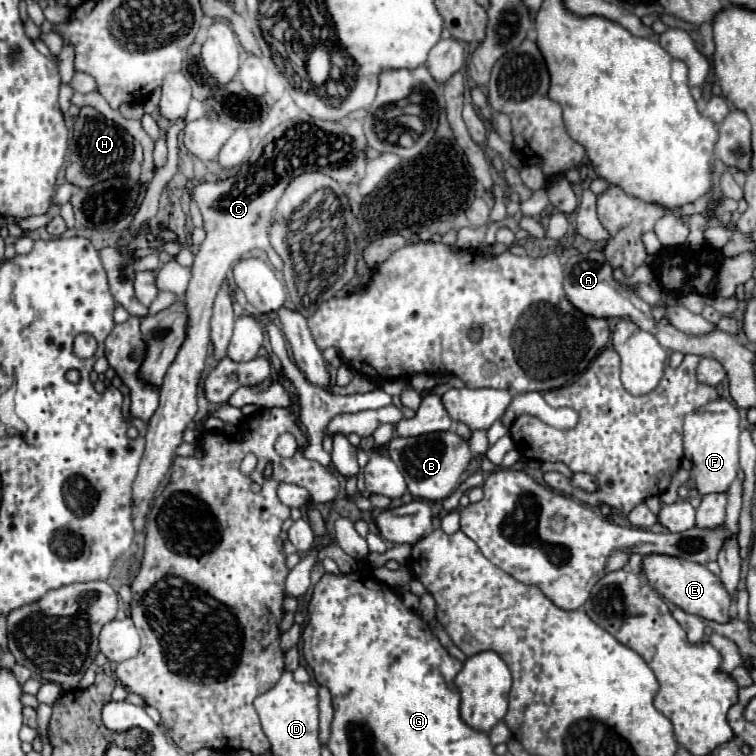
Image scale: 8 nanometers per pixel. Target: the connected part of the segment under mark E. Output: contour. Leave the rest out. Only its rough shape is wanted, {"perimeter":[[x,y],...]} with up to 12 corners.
{"perimeter":[[668,554],[642,574],[688,614],[728,622],[730,594],[706,566]]}

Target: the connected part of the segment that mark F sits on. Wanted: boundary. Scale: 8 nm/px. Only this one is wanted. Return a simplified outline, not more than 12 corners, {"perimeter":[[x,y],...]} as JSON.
{"perimeter":[[716,398],[684,420],[700,494],[740,472],[740,414]]}

